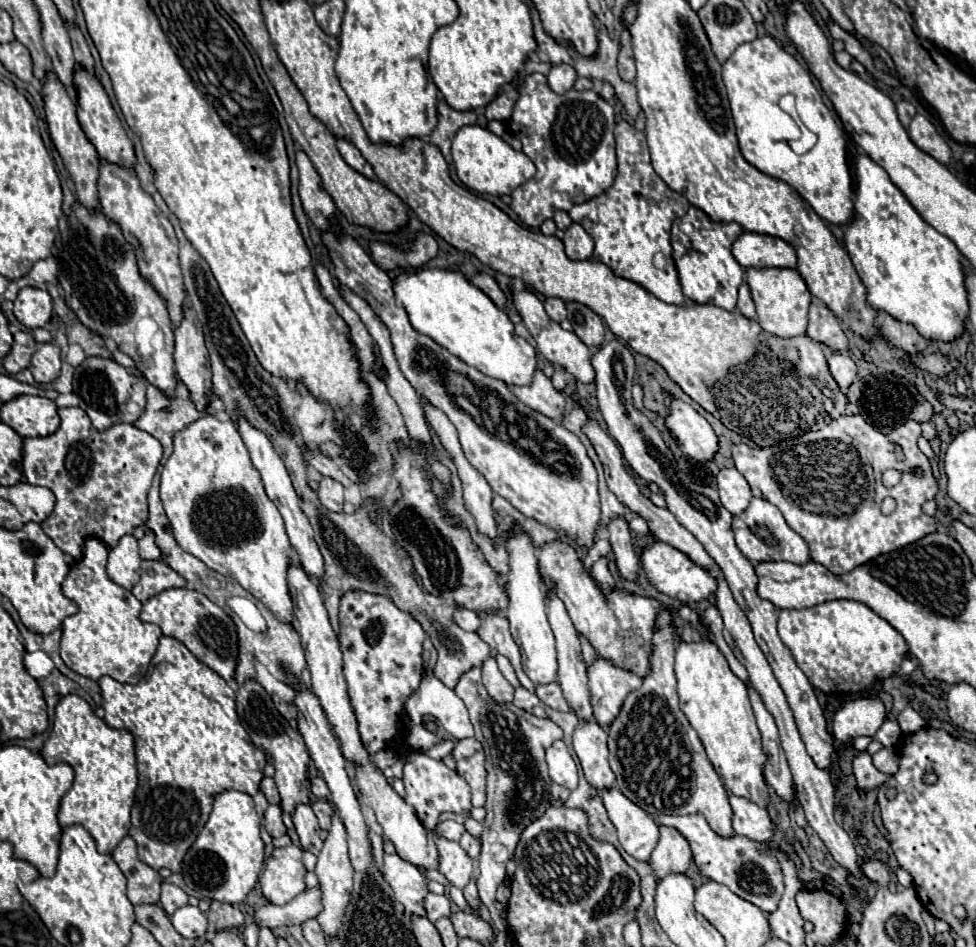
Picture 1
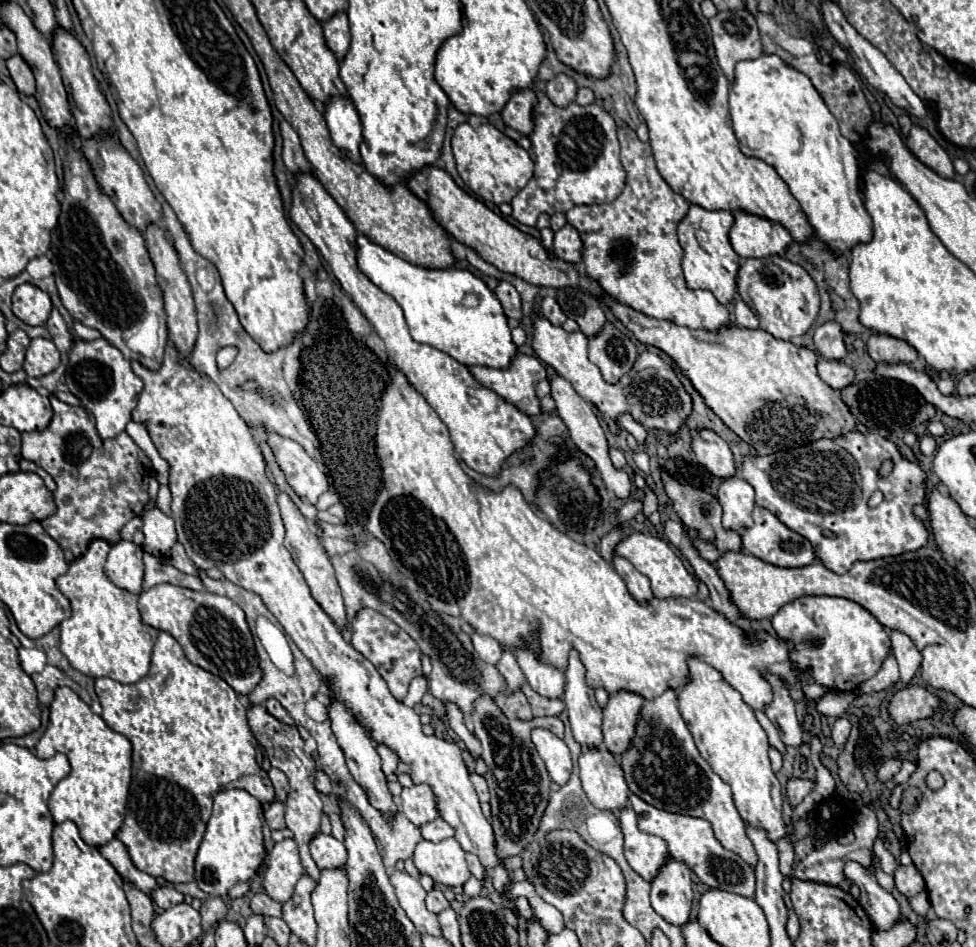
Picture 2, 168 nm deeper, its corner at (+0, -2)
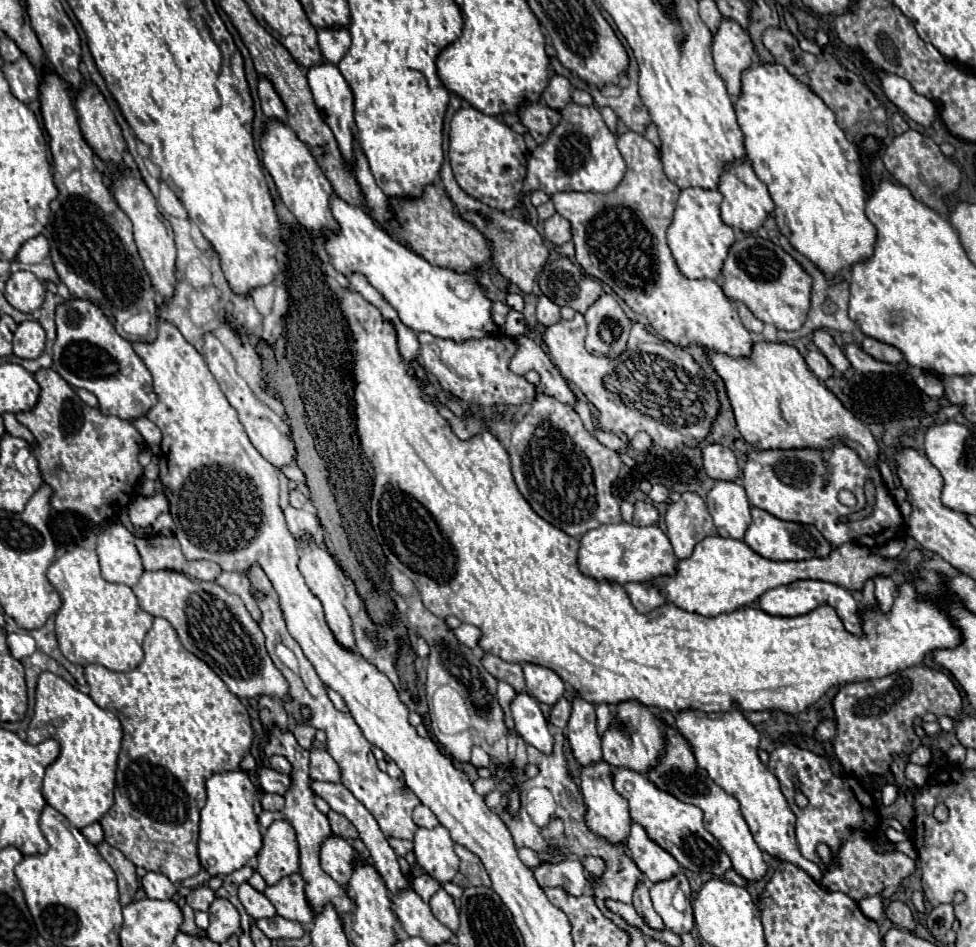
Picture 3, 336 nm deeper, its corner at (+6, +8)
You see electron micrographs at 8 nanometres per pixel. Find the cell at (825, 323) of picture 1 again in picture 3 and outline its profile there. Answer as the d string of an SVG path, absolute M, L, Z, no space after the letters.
M816 330L812 340L814 340L814 344L820 348L820 352L830 360L830 364L834 364L834 368L836 368L838 372L846 372L846 370L848 370L850 362L846 360L844 352L840 350L840 346L834 342L834 338L832 338L826 330Z

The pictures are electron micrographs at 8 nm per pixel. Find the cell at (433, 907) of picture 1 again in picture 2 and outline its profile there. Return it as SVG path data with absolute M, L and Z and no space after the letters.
M432 888L432 890L428 892L428 896L426 896L426 906L428 906L430 912L438 914L438 912L442 912L444 908L448 908L450 902L444 898L444 894L442 894L440 888Z

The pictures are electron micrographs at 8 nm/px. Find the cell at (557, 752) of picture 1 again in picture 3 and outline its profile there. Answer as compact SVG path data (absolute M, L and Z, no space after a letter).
M518 694L514 698L510 710L512 710L516 730L526 740L526 744L534 746L542 754L552 754L554 738L548 730L548 722L546 722L542 710L538 708L536 700L526 694Z

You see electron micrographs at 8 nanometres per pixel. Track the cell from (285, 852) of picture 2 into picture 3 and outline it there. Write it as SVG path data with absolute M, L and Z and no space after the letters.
M286 820L272 822L272 826L264 832L264 846L258 852L256 872L260 872L268 886L298 872L296 834Z

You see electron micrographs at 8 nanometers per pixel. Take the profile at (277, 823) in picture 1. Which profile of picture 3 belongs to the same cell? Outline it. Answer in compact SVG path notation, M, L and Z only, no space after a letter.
M264 794L262 796L262 808L270 810L270 812L282 810L284 808L284 798L280 794Z

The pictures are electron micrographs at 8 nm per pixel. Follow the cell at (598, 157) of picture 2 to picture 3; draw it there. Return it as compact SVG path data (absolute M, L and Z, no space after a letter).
M570 102L558 112L560 122L552 128L548 140L538 144L528 158L522 196L532 194L536 190L544 190L548 196L554 196L556 192L614 190L626 172L626 164L616 148L616 136L604 124L598 108Z

